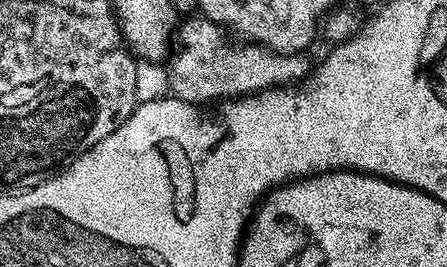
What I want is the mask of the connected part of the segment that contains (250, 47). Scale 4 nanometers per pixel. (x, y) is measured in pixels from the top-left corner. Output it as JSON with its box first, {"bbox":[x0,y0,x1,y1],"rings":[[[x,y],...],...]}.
{"bbox":[171,17,311,105],"rings":[[[204,17],[186,19],[189,20],[186,23],[184,20],[179,27],[181,48],[178,51],[176,48],[171,55],[171,91],[178,99],[198,105],[239,99],[259,91],[268,91],[270,87],[296,84],[304,80],[311,70],[311,63],[305,60],[304,54],[280,55],[277,51],[269,51],[255,43],[229,43],[230,36],[218,23]]]}

